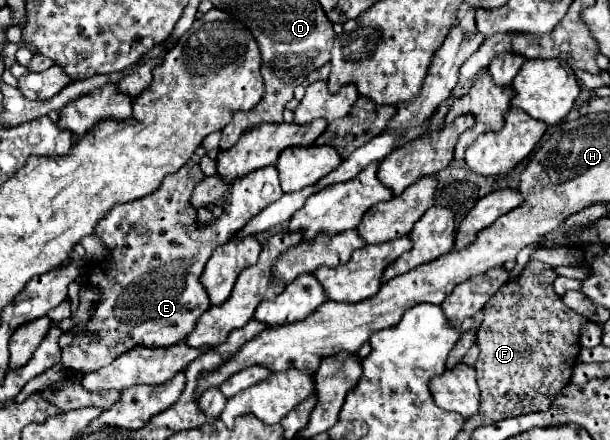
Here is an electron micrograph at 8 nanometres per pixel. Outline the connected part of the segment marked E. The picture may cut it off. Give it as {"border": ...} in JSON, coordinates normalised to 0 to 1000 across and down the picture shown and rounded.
{"border":[[[311,364],[292,391],[272,400],[259,432],[230,455],[187,468],[157,509],[157,536],[174,555],[177,582],[167,595],[141,600],[141,641],[144,650],[157,650],[164,659],[164,682],[141,741],[128,741],[121,755],[121,777],[105,791],[102,827],[111,841],[141,850],[177,832],[180,818],[190,818],[197,805],[203,805],[210,791],[220,791],[223,782],[279,786],[295,768],[308,764],[331,709],[344,700],[344,677],[328,641],[328,623],[351,564],[370,555],[380,532],[393,527],[426,477],[433,477],[439,464],[452,459],[466,441],[456,414],[456,386],[449,377],[423,382],[416,391],[407,391],[403,400],[393,400],[380,418],[367,459],[367,486],[361,495],[348,495],[341,509],[328,509],[321,495],[321,473],[311,464],[320,423],[334,405],[334,395],[321,377],[325,373]]]}

